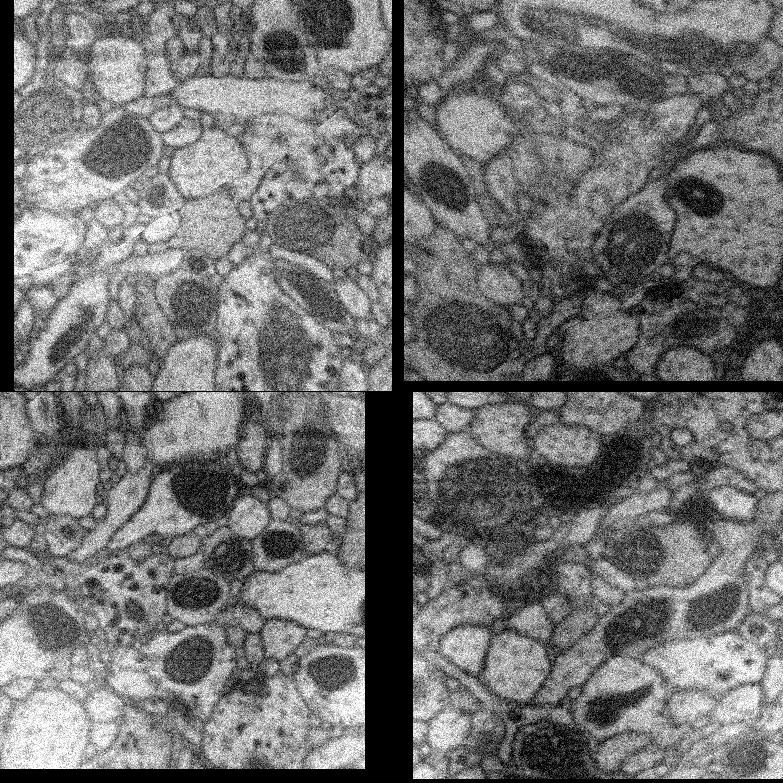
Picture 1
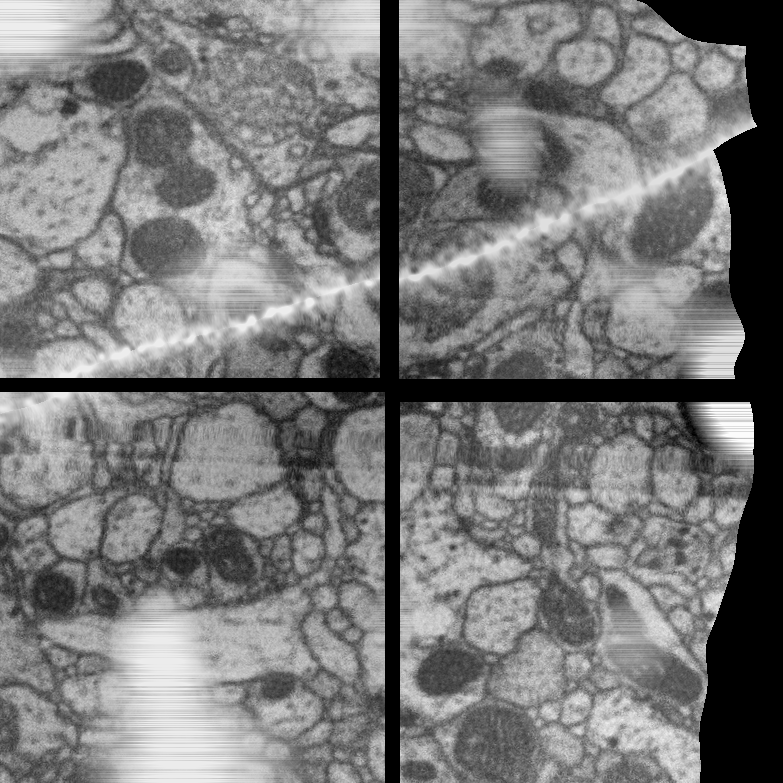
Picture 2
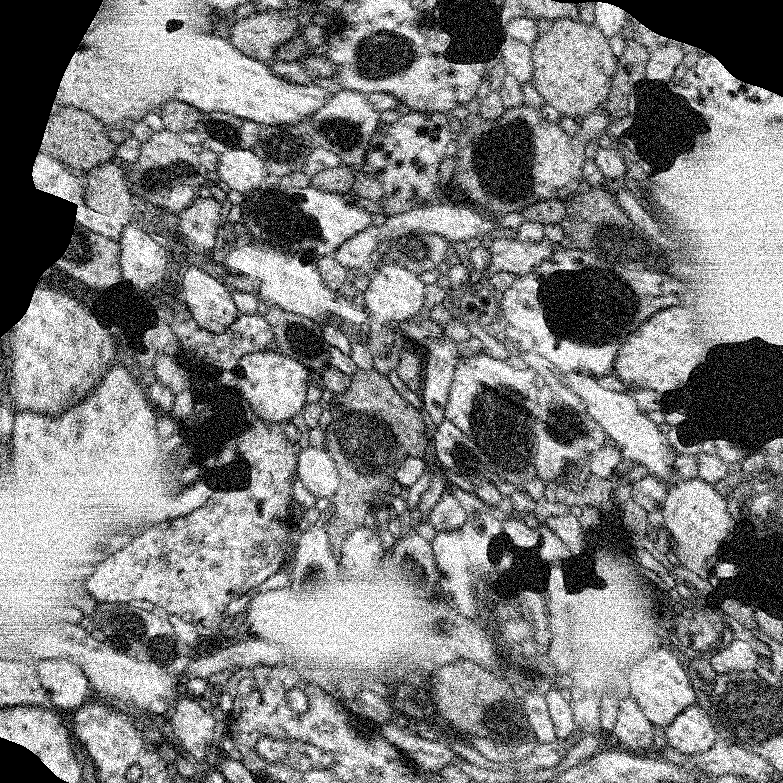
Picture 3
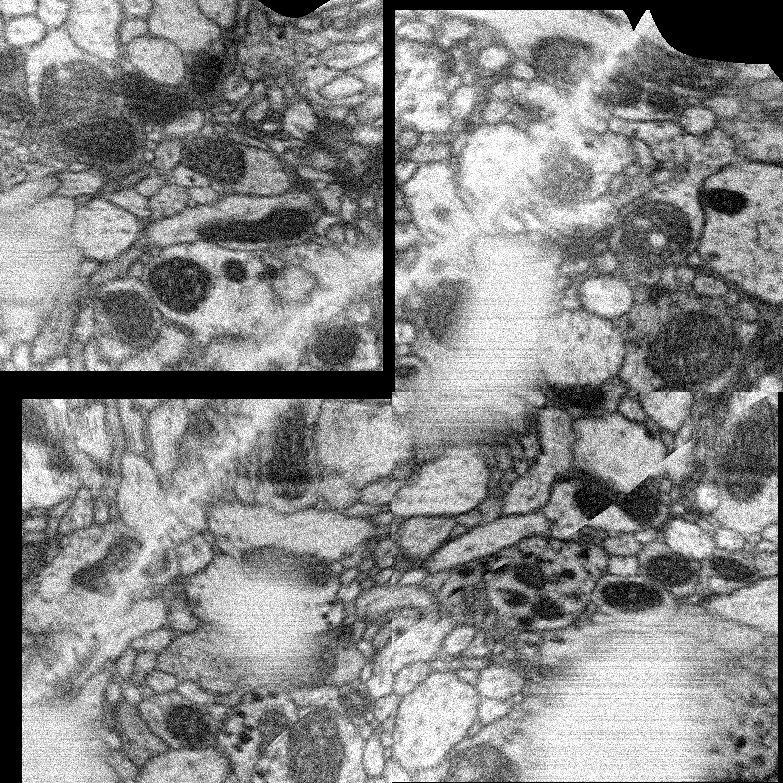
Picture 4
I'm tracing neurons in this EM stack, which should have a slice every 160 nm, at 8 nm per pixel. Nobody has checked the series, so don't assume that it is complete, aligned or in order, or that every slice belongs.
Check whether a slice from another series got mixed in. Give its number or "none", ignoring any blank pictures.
none

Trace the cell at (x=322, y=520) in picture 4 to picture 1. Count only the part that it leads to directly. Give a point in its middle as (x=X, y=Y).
(x=231, y=102)

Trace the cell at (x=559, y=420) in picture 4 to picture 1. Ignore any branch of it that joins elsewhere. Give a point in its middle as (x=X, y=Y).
(x=128, y=495)

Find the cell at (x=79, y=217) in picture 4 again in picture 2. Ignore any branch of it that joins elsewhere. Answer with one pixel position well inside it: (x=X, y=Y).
(x=635, y=321)

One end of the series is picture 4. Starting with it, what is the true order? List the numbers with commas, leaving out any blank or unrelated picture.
4, 1, 3, 2

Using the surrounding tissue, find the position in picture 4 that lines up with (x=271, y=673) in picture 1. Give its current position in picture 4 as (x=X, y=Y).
(x=728, y=676)

